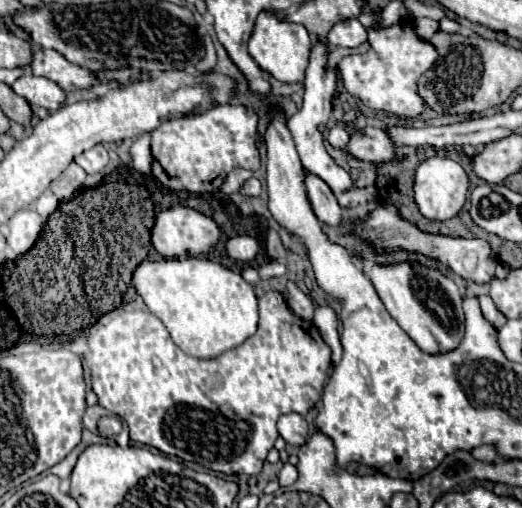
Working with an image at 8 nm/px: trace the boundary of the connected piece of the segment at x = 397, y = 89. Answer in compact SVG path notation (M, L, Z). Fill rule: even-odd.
M401 22L383 30L369 30L369 44L369 52L345 56L337 64L347 92L357 96L373 110L385 110L407 118L419 116L425 108L425 102L417 94L417 78L433 66L437 60L437 50L413 34L411 22Z

